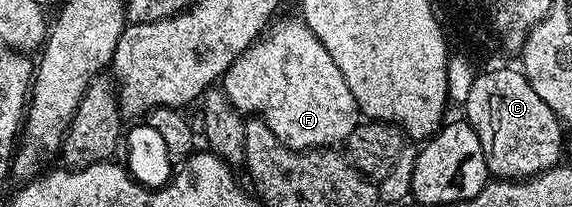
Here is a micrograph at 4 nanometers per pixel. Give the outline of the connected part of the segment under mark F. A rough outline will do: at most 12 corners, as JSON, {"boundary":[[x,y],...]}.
{"boundary":[[277,20],[223,93],[286,148],[335,146],[361,122],[329,50]]}

